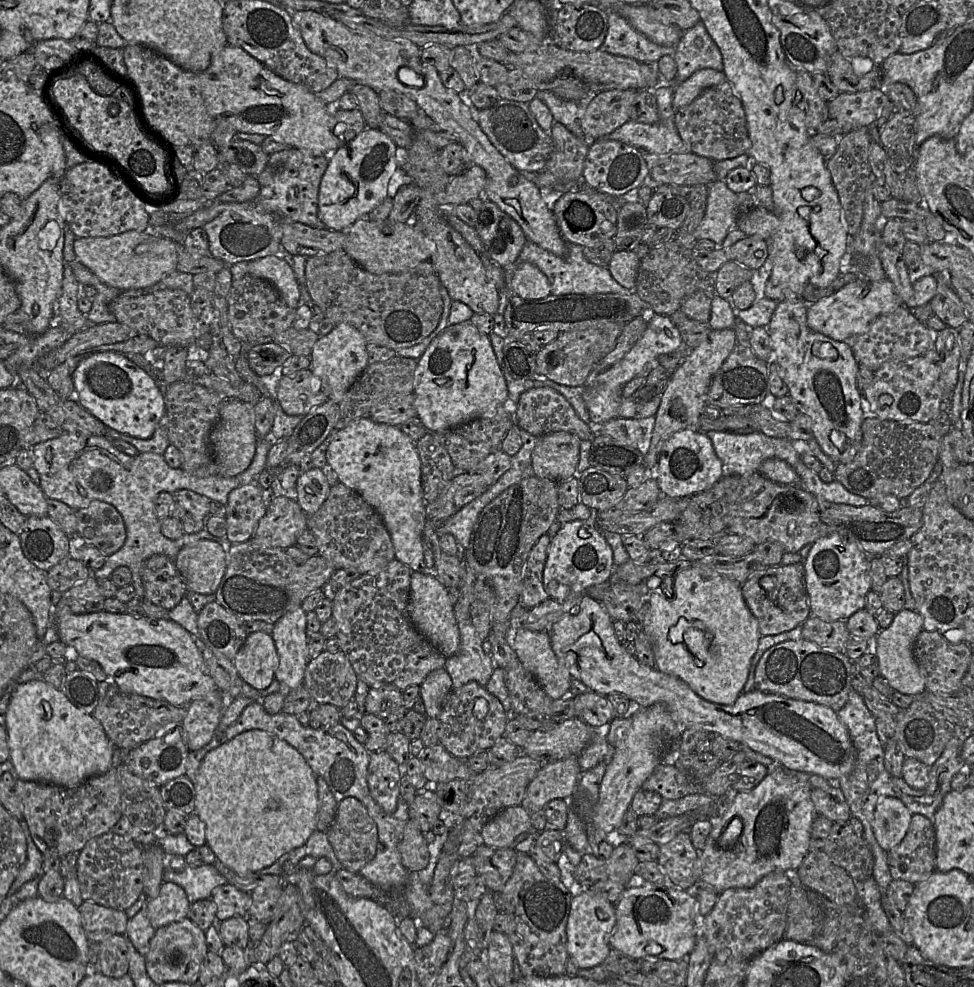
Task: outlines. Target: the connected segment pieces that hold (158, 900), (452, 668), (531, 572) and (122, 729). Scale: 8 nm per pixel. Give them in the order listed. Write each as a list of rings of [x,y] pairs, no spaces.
[[[163,882],[158,896],[146,903],[149,921],[155,930],[186,918],[189,907],[184,889],[173,882]]]
[[[456,612],[460,633],[460,646],[453,656],[446,658],[445,669],[452,680],[452,688],[459,689],[470,681],[476,681],[485,687],[491,678],[495,666],[491,656],[486,655],[482,641],[478,638],[470,618],[461,617]]]
[[[548,534],[542,535],[533,546],[526,561],[519,602],[526,609],[531,609],[550,599],[542,581],[550,540],[551,537]]]
[[[111,683],[105,697],[99,697],[99,703],[91,714],[101,723],[115,748],[131,750],[176,726],[181,726],[187,715],[187,706],[175,706],[165,700],[125,692]]]

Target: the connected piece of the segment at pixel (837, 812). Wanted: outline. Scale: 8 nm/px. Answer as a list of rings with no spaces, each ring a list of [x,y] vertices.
[[[837,783],[827,789],[812,789],[811,799],[818,816],[832,822],[848,822],[852,817],[850,808]]]

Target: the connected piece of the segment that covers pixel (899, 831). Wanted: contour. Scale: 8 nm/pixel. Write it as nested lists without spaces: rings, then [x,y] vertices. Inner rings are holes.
[[[883,797],[878,801],[874,812],[873,831],[882,849],[888,852],[903,840],[912,815],[898,798]]]

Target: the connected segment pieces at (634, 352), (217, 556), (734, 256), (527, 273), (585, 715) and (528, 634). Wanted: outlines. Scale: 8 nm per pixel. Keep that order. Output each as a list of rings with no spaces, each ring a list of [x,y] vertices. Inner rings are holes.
[[[649,313],[647,328],[636,344],[613,366],[591,375],[589,384],[583,386],[583,399],[589,412],[590,423],[602,425],[618,417],[623,386],[637,376],[646,376],[660,355],[675,352],[682,346],[684,346],[682,336],[670,316]]]
[[[210,540],[184,546],[175,563],[188,591],[215,594],[226,572],[226,555],[226,546]]]
[[[747,236],[727,248],[730,261],[750,269],[759,269],[768,257],[768,241],[758,236]]]
[[[524,262],[512,274],[510,290],[524,299],[543,299],[551,294],[547,276],[535,265]]]
[[[592,690],[573,698],[577,717],[592,728],[606,727],[614,718],[614,710],[606,696]]]
[[[511,619],[505,639],[516,652],[523,667],[536,678],[551,699],[566,698],[569,695],[572,676],[553,652],[548,632],[527,630],[521,626],[520,619]]]

